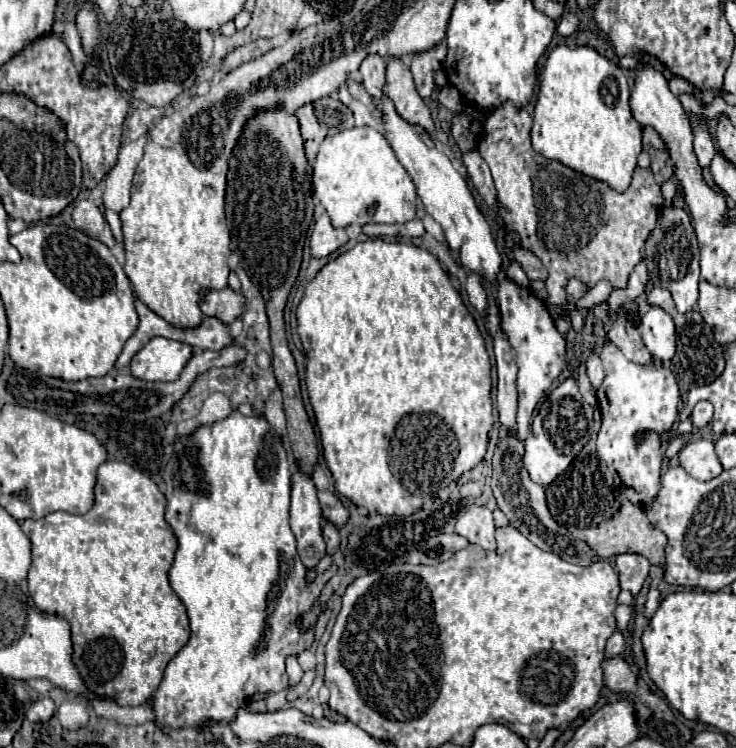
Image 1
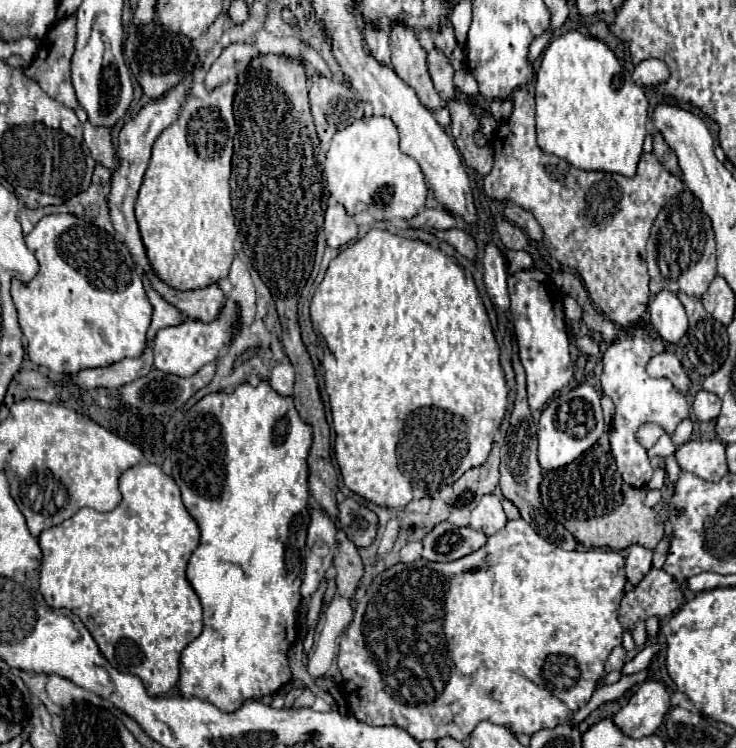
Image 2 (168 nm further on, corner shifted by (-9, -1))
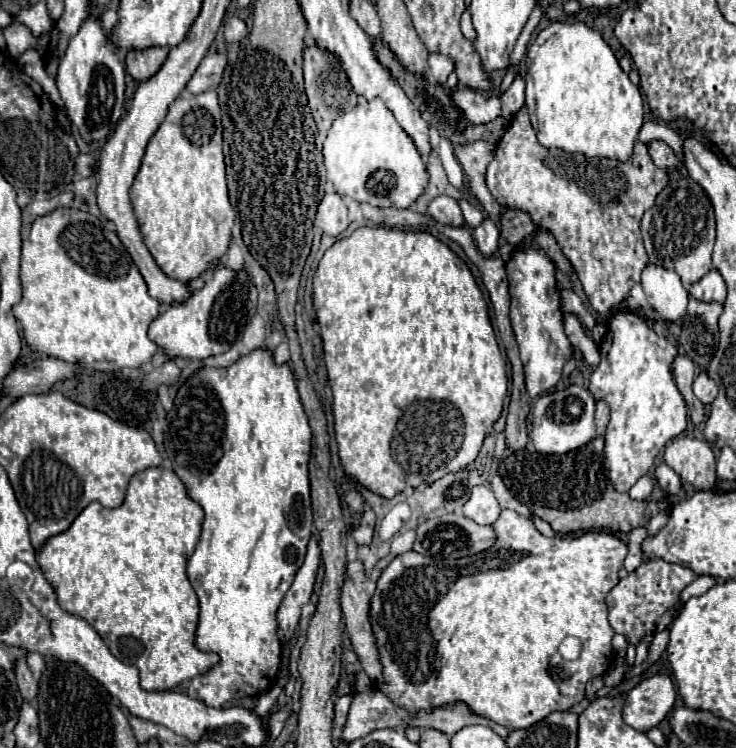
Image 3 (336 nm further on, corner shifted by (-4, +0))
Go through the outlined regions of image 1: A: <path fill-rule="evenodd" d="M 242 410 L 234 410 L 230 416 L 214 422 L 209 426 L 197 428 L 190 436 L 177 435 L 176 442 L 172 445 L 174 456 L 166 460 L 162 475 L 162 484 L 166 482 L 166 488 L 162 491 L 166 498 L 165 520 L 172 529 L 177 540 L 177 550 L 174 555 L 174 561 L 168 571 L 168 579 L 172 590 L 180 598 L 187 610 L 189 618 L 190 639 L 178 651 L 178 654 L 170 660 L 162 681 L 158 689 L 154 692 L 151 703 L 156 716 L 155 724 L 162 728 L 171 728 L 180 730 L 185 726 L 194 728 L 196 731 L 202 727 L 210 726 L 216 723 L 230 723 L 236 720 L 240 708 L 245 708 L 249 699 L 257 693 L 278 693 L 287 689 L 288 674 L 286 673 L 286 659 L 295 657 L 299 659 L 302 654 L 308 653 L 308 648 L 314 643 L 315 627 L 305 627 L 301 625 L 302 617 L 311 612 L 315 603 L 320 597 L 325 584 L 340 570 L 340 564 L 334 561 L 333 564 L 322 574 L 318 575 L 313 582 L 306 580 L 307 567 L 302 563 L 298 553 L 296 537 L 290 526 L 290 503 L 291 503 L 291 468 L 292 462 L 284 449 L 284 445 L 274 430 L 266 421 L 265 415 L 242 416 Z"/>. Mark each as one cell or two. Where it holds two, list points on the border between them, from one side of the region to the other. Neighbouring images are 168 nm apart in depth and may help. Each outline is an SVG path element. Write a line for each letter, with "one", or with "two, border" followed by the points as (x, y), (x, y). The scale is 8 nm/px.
A: one

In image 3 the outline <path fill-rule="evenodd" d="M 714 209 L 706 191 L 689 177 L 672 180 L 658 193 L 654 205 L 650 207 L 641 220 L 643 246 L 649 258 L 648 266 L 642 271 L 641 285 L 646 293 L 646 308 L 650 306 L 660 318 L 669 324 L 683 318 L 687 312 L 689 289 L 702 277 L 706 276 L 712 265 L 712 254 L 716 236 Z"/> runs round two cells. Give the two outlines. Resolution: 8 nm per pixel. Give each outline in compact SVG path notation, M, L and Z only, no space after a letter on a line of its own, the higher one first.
M689 177L672 180L658 193L654 205L641 220L641 236L649 263L665 267L680 276L682 285L690 289L706 276L712 265L716 236L714 209L706 191Z
M648 263L648 266L642 271L641 285L646 293L646 308L650 306L660 318L666 320L664 323L677 322L686 315L690 297L689 289L682 285L681 278L676 272Z

